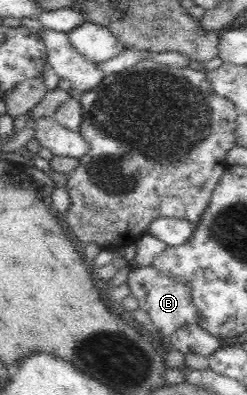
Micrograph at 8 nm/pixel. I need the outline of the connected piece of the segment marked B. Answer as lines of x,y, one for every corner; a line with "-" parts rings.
153,266
131,270
125,284
130,289
130,295
137,299
138,307
148,312
149,317
165,337
172,335
182,325
196,324
198,321
198,310
192,304
189,288
182,283
175,283
170,277
161,275

